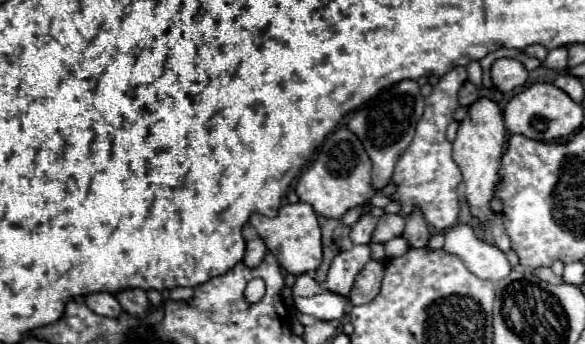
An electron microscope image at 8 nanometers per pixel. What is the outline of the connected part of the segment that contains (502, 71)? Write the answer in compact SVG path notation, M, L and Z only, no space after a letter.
M499 58L491 66L491 78L497 90L513 92L515 88L523 86L529 78L527 68L515 58Z

